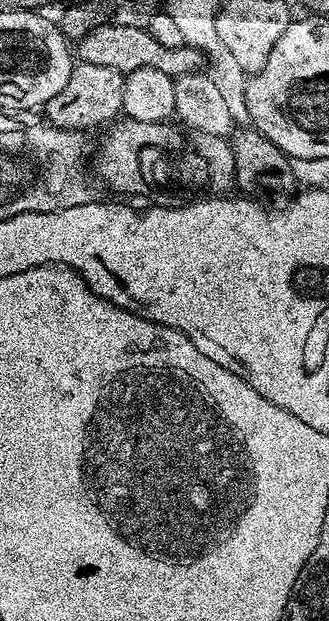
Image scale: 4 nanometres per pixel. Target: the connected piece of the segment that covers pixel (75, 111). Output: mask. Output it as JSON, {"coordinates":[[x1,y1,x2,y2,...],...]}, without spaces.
{"coordinates":[[79,62,72,65,69,81,53,100,49,100,45,107,45,117,57,128,66,130,82,130,91,132,94,126,103,128,112,120,123,114,123,79,125,75,113,68,105,68,102,64]]}

